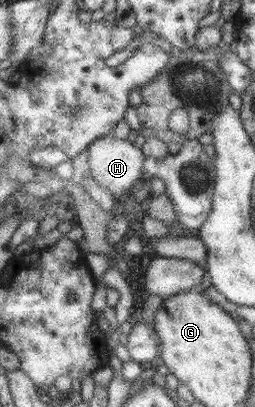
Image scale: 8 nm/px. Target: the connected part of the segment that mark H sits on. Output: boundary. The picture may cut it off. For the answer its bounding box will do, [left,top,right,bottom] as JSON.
[89,132,148,200]

